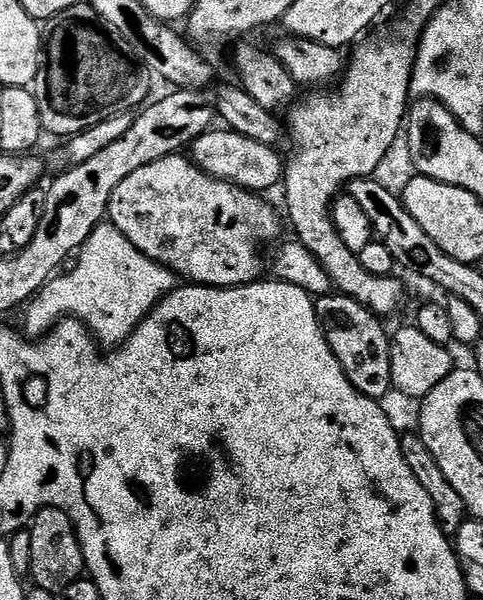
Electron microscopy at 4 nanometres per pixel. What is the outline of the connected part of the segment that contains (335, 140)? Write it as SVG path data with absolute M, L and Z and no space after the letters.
M386 36L379 44L359 43L353 49L354 57L349 57L344 68L342 88L333 90L310 90L306 97L295 99L289 105L290 124L288 120L288 136L298 147L298 153L289 157L284 168L284 185L287 192L287 204L284 214L290 218L290 224L294 227L293 234L296 240L307 248L312 257L324 268L331 279L333 287L343 296L351 296L356 302L360 302L365 308L369 308L375 316L387 318L393 312L402 308L406 300L406 288L394 276L377 276L368 274L364 266L360 266L358 254L348 250L344 238L340 238L340 230L336 230L334 221L333 203L340 193L354 180L365 176L373 177L374 172L386 160L386 155L394 148L394 143L399 143L400 133L404 128L404 121L408 116L408 105L412 100L410 83L414 77L414 62L416 52L409 48L402 40L393 40Z

